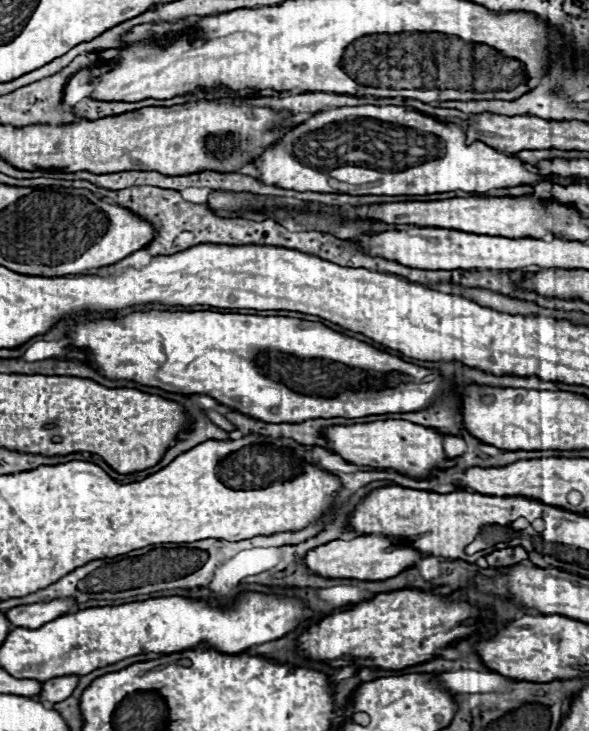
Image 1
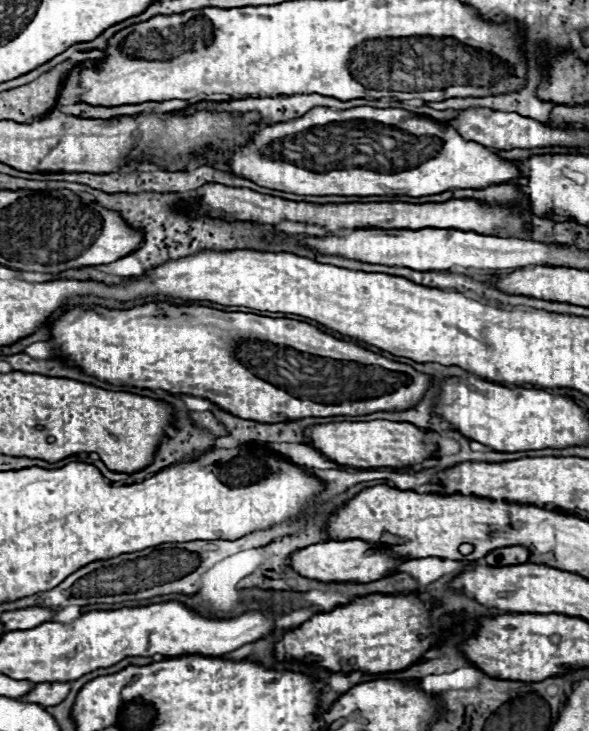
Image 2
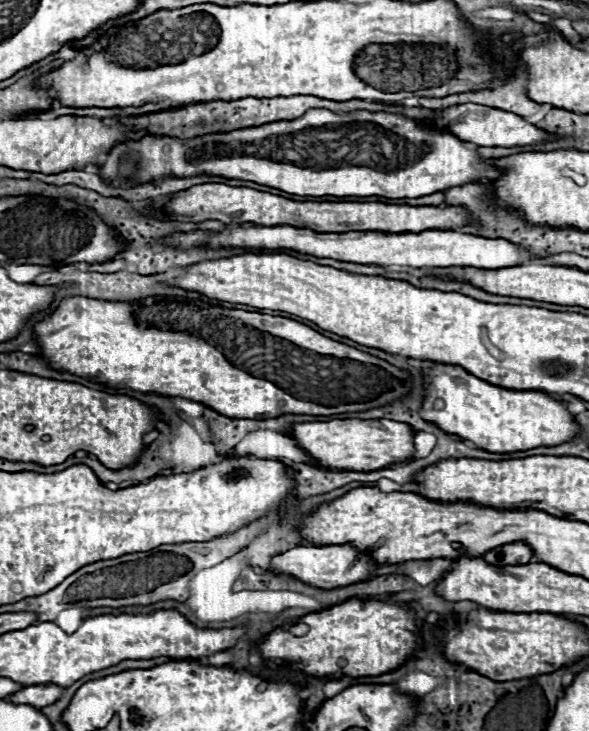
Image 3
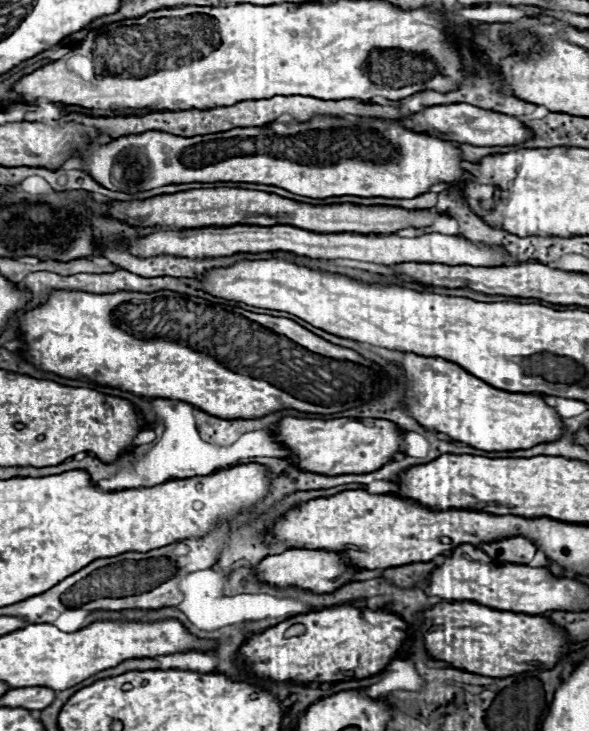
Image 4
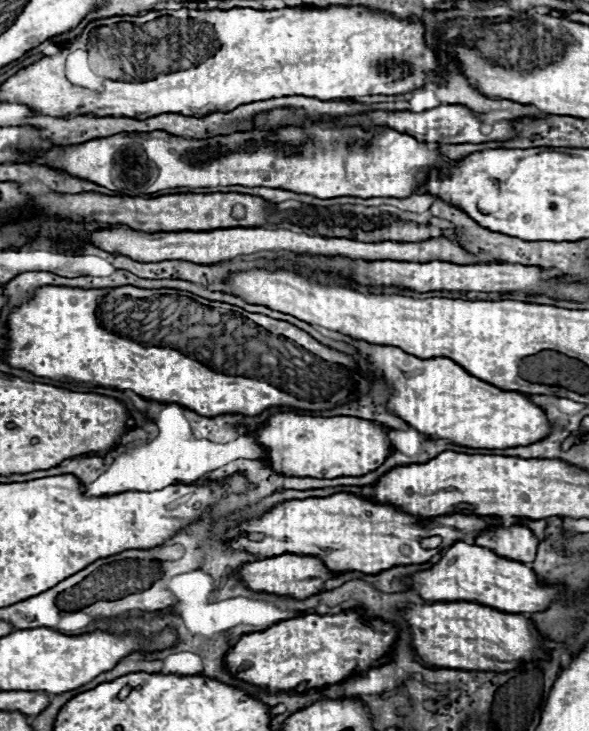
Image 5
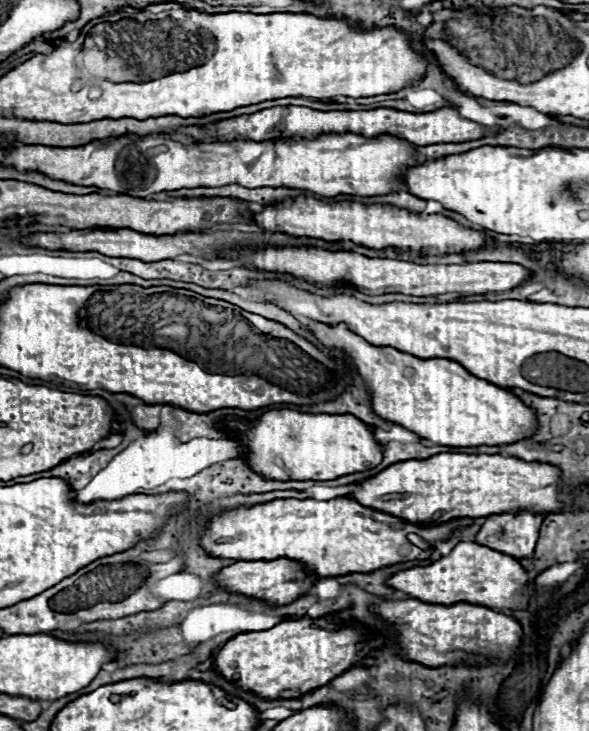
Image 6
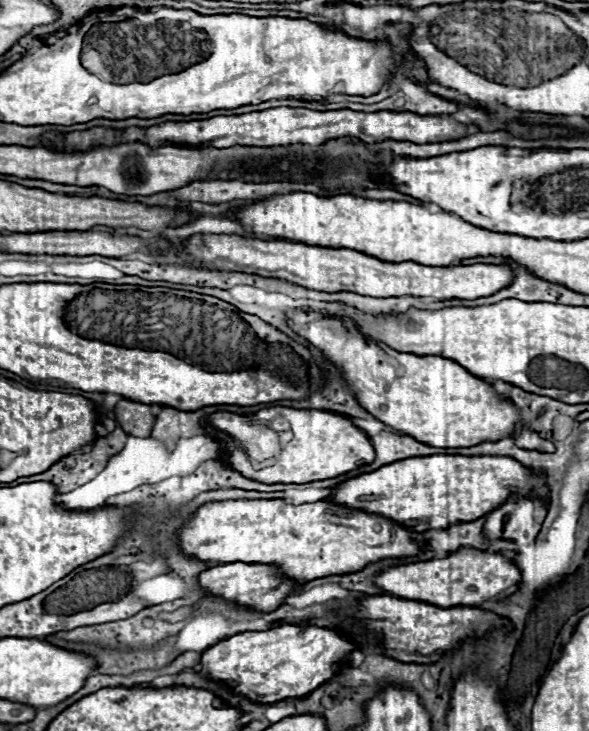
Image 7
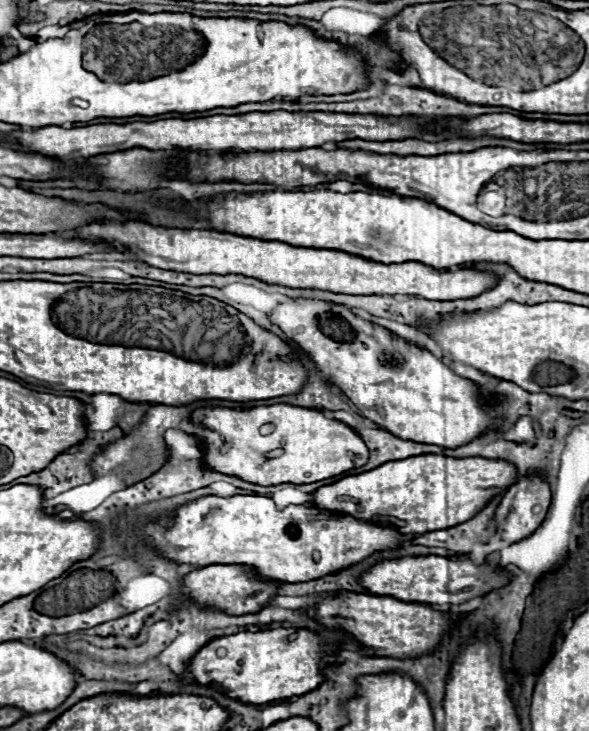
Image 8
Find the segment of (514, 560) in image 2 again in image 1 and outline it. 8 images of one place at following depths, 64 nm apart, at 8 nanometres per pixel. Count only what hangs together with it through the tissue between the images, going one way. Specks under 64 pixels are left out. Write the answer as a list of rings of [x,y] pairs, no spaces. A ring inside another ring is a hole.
[[[514,546],[514,548],[504,548],[504,550],[496,550],[496,552],[488,554],[486,562],[492,568],[500,568],[500,566],[514,566],[526,558],[528,558],[526,550],[522,546]]]

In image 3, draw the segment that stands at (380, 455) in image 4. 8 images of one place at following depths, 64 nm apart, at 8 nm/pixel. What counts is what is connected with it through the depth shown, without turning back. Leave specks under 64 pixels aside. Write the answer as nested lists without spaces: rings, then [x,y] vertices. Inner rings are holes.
[[[330,420],[330,422],[304,422],[292,426],[292,438],[302,446],[314,460],[318,460],[320,468],[326,470],[352,470],[352,472],[370,472],[380,470],[390,464],[402,464],[414,458],[414,434],[408,424],[394,420]]]

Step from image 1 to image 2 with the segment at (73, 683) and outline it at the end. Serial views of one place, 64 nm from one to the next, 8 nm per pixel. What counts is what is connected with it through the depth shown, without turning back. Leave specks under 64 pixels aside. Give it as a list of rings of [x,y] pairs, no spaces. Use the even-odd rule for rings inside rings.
[[[40,682],[34,686],[32,692],[28,692],[22,698],[26,698],[26,702],[42,702],[42,706],[56,706],[68,696],[68,692],[70,692],[70,682]]]

